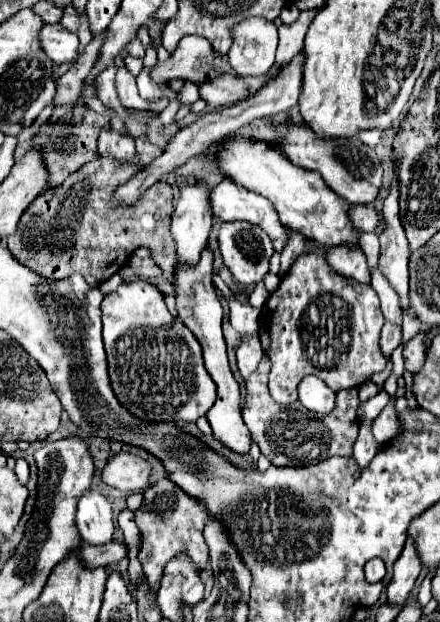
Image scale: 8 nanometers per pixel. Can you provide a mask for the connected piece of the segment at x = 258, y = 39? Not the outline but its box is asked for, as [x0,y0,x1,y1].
[228,16,278,76]

